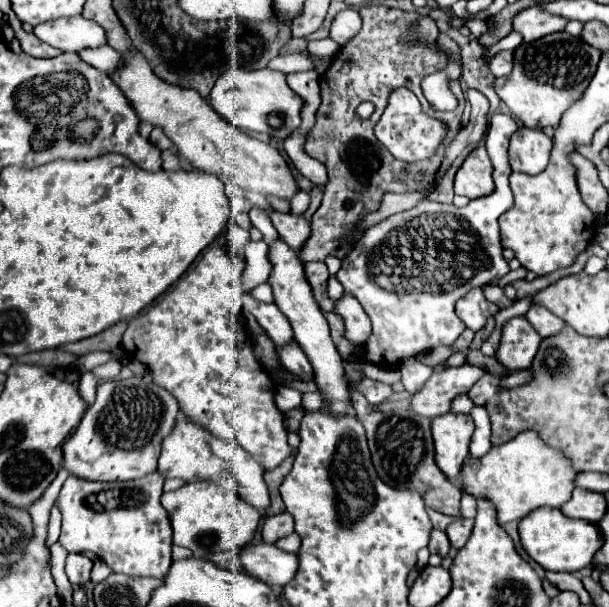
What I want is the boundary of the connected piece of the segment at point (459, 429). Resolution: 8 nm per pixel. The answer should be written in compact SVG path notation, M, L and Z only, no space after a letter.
M444 414L432 420L432 440L436 450L436 466L452 480L458 482L460 468L468 456L470 436L474 422L470 416Z

